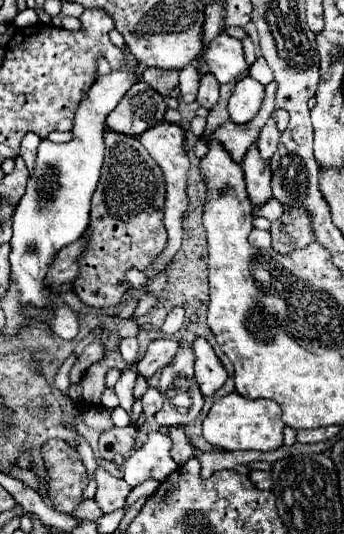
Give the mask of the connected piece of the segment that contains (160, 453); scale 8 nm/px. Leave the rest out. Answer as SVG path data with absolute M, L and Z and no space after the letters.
M148 432L144 446L134 450L124 462L124 480L134 488L148 478L164 482L178 466L170 458L172 440L162 432Z

